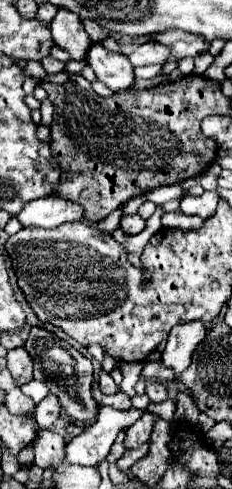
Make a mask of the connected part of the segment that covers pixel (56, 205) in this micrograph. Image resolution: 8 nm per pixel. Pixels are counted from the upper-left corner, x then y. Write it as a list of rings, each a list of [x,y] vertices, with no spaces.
[[[42,197],[38,201],[30,201],[16,215],[22,227],[44,227],[52,229],[68,221],[84,221],[82,207],[78,203],[68,203],[58,197]]]

